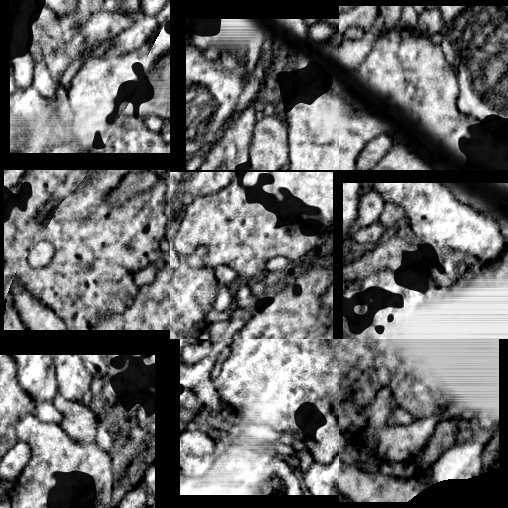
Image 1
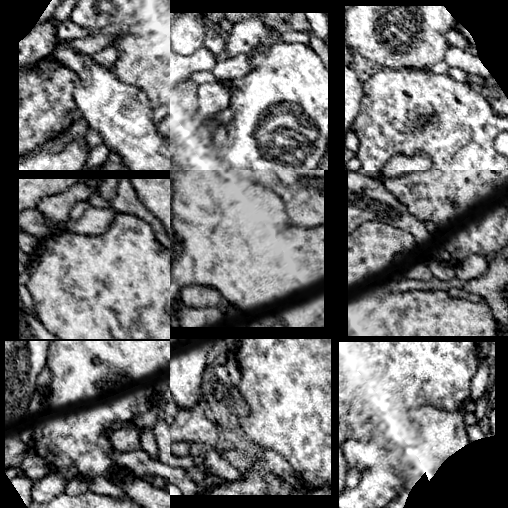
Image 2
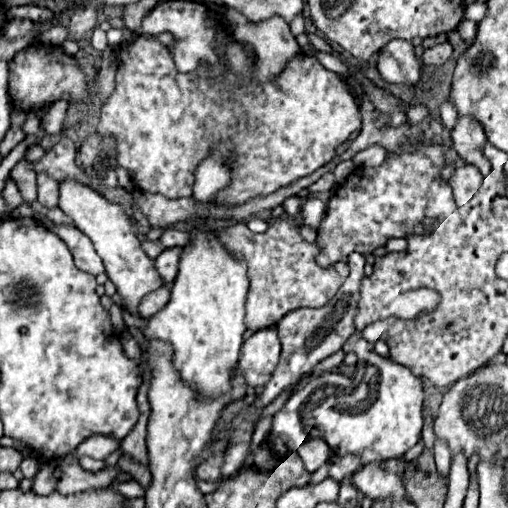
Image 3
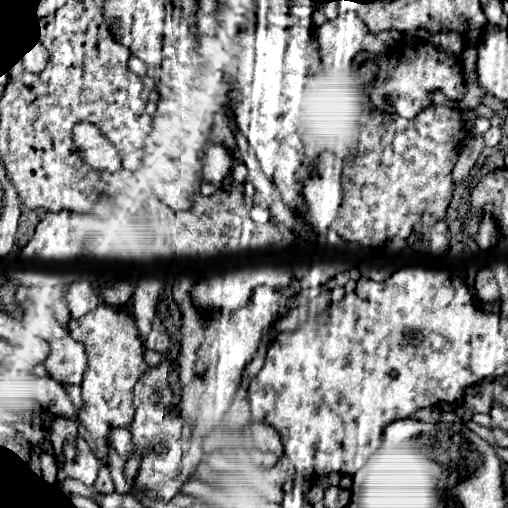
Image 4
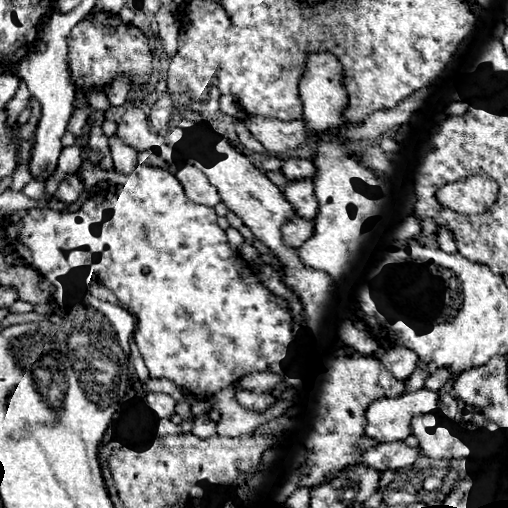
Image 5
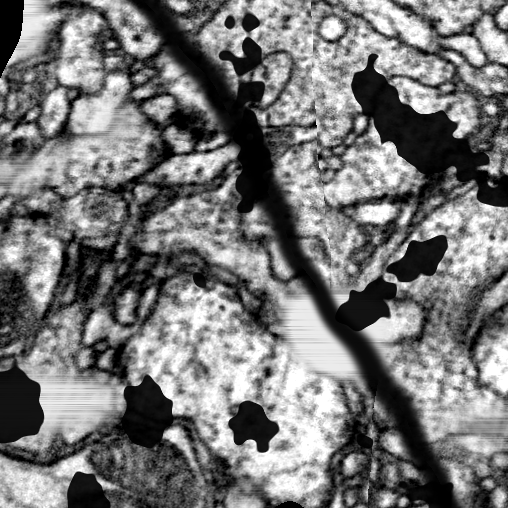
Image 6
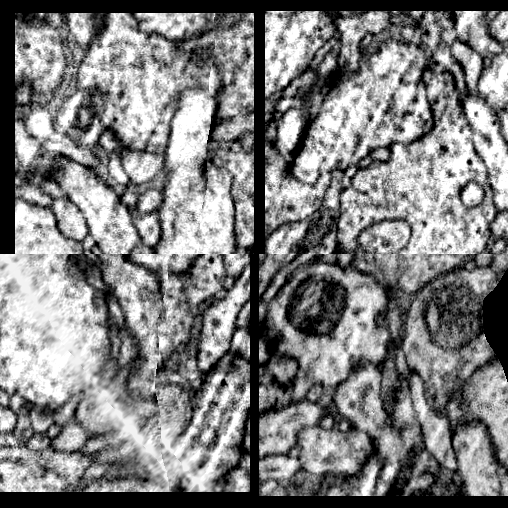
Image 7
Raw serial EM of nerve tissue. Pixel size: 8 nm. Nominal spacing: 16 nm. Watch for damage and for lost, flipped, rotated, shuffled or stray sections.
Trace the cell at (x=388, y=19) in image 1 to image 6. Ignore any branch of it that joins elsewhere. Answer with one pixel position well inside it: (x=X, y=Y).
(x=86, y=357)

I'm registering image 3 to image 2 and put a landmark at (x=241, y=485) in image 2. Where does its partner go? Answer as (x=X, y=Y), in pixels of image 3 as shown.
(x=62, y=89)

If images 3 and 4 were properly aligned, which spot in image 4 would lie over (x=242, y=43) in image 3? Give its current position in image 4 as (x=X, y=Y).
(x=369, y=56)

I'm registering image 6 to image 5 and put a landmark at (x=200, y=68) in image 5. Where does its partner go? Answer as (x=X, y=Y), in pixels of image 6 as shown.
(x=433, y=413)

